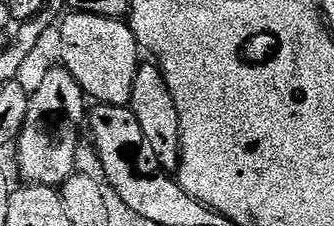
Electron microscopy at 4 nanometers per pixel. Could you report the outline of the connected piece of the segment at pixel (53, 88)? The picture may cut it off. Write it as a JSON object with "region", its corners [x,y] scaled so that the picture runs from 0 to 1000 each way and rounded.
{"region":[[[189,288],[156,296],[93,389],[72,566],[48,611],[48,721],[75,814],[177,832],[231,752],[240,558],[257,544],[257,425],[234,358]]]}

